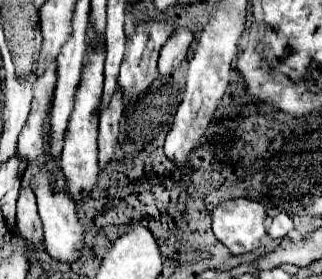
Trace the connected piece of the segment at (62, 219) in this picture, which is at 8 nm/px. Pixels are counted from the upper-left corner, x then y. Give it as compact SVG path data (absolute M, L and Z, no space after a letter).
M50 155L46 157L46 165L38 171L38 189L36 189L36 199L38 199L38 215L44 223L44 245L46 245L46 253L54 259L54 261L66 261L66 263L74 263L80 259L82 249L84 249L84 227L76 215L76 203L70 199L68 191L66 191L66 181L62 177L62 173L58 175L58 191L52 191L50 187L50 171L48 171L48 163L50 163Z

